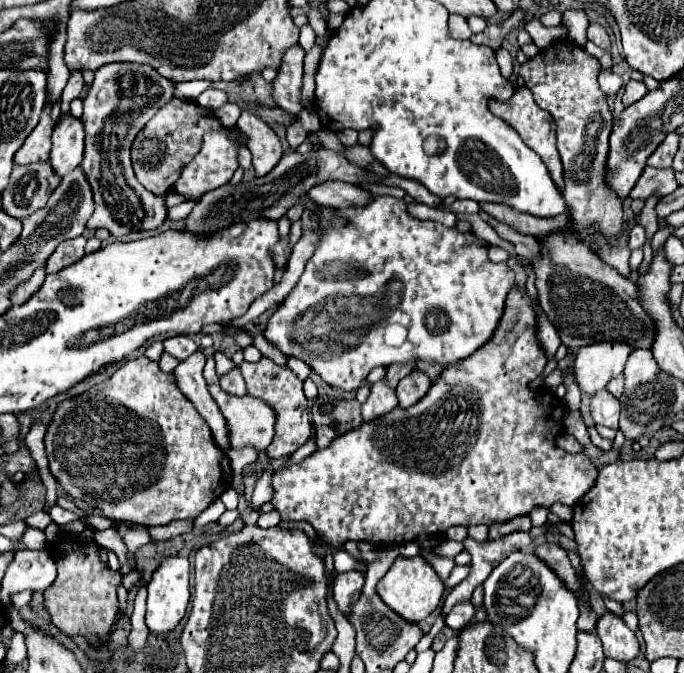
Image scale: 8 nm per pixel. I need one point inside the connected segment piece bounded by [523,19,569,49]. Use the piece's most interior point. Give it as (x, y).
(542, 36)

